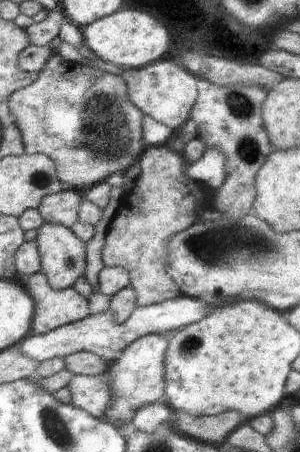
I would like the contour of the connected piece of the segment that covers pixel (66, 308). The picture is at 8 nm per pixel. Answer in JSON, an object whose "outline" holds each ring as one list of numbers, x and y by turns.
{"outline":[[33,273,29,277,25,288,36,302,35,323,32,326,34,334,45,334,57,327,71,324,84,319,87,315,92,315,92,299,81,296,73,286,63,290,53,288,45,273]]}

